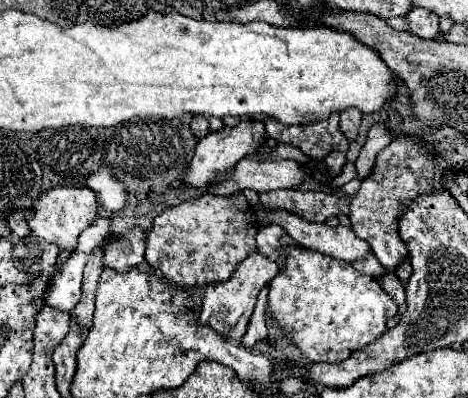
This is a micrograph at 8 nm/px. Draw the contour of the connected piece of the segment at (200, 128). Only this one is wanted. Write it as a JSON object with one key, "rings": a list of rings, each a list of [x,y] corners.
{"rings":[[[197,115],[197,117],[193,117],[193,119],[191,119],[191,129],[193,129],[195,137],[197,137],[197,139],[201,139],[203,135],[207,135],[207,133],[209,133],[209,121],[207,121],[205,117]]]}

